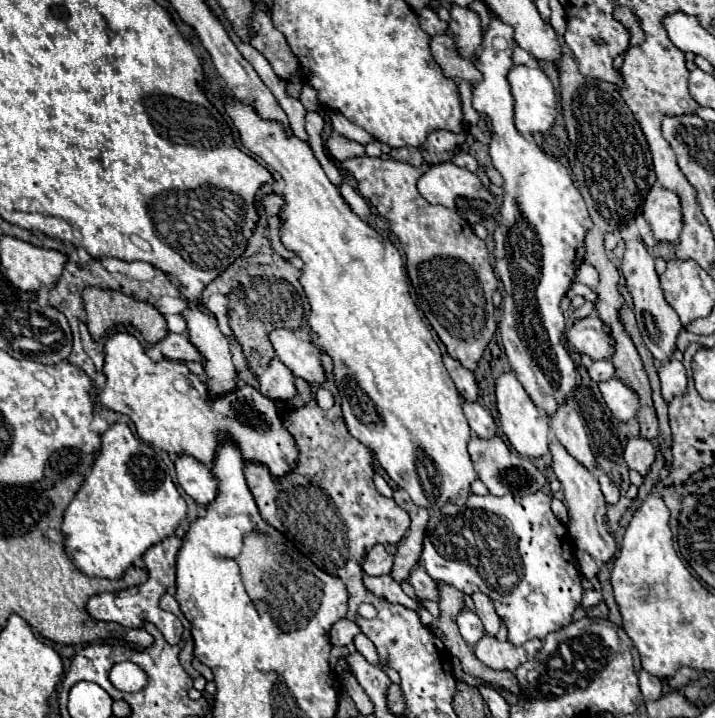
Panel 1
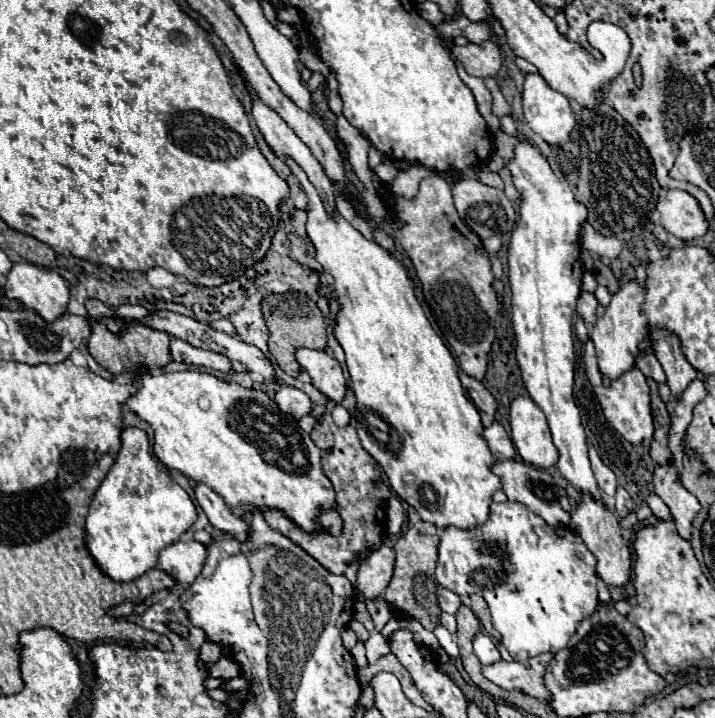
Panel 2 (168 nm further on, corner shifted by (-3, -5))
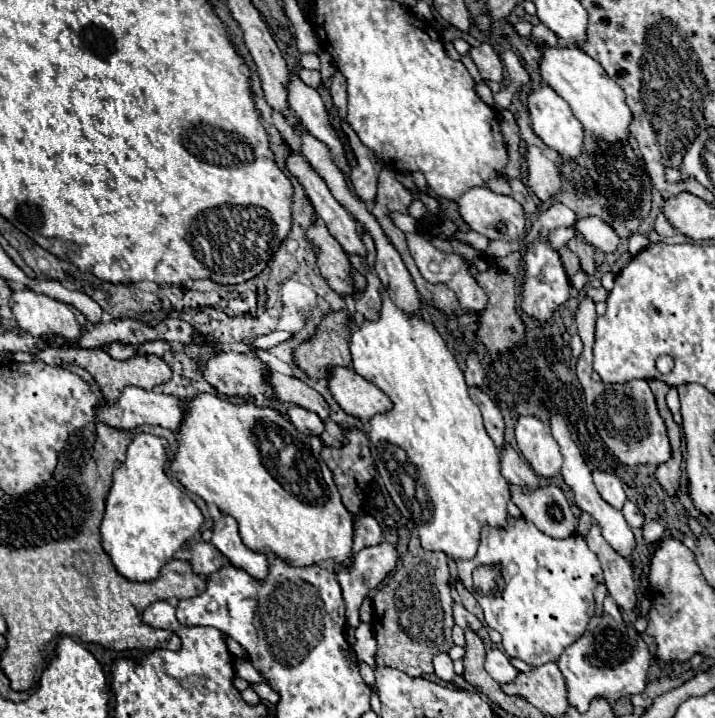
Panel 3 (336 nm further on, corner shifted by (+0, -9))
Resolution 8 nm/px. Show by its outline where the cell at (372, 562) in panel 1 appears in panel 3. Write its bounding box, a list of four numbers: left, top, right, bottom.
[336,542,398,628]

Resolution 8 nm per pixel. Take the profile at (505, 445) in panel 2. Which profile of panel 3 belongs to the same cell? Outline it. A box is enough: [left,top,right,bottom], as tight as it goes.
[500,444,540,490]

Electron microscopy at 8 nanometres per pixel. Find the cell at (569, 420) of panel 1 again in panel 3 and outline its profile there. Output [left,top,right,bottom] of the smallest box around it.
[594,470,626,508]

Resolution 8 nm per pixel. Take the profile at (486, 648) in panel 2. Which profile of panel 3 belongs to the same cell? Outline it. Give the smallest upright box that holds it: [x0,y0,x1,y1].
[484,648,518,682]

